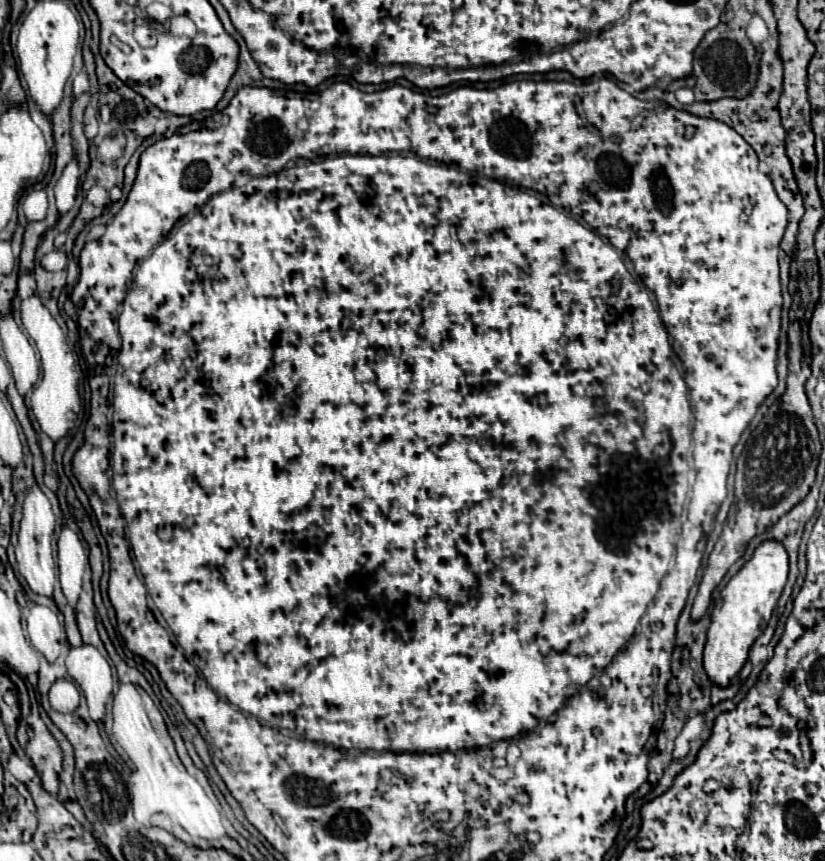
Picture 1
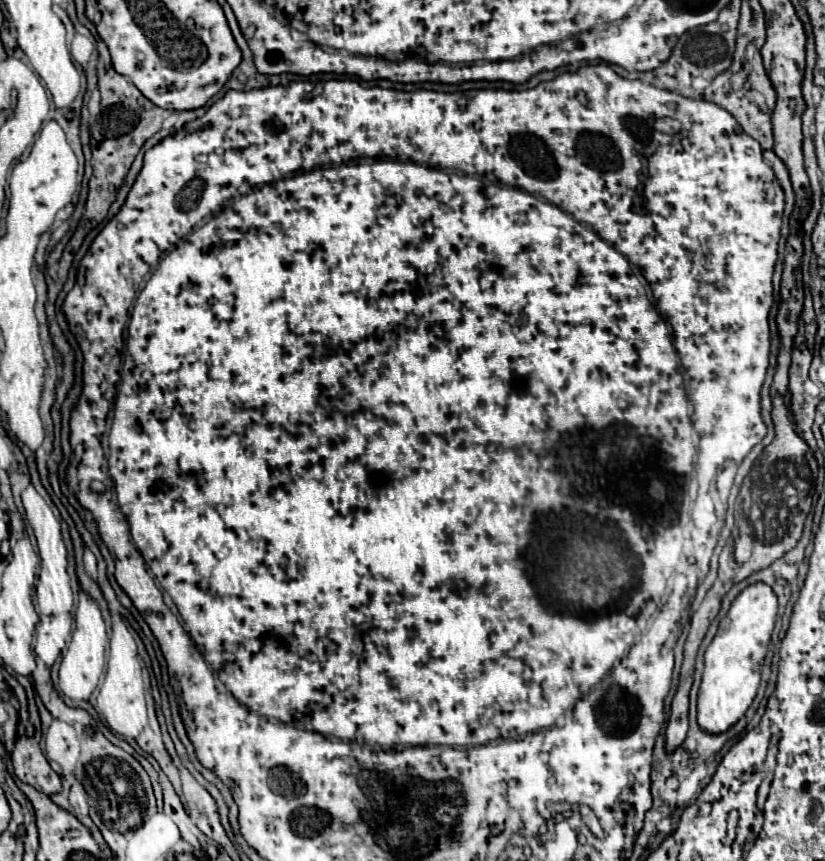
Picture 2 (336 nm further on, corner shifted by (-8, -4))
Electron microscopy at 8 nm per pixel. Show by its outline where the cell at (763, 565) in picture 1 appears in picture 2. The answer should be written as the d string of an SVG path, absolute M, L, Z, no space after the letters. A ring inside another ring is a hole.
M767 583L747 585L719 621L719 631L705 651L705 671L697 697L697 721L707 733L723 733L739 721L757 695L763 657L777 617L777 595Z

